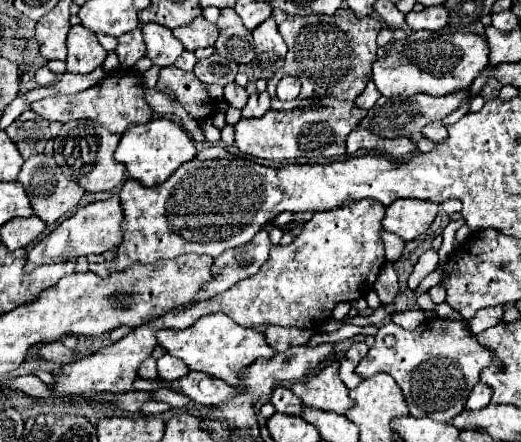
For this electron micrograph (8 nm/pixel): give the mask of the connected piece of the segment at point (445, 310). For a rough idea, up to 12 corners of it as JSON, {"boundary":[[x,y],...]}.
{"boundary":[[447,303],[433,304],[434,310],[440,318],[463,322],[467,326],[468,321],[458,312],[455,312]]}

